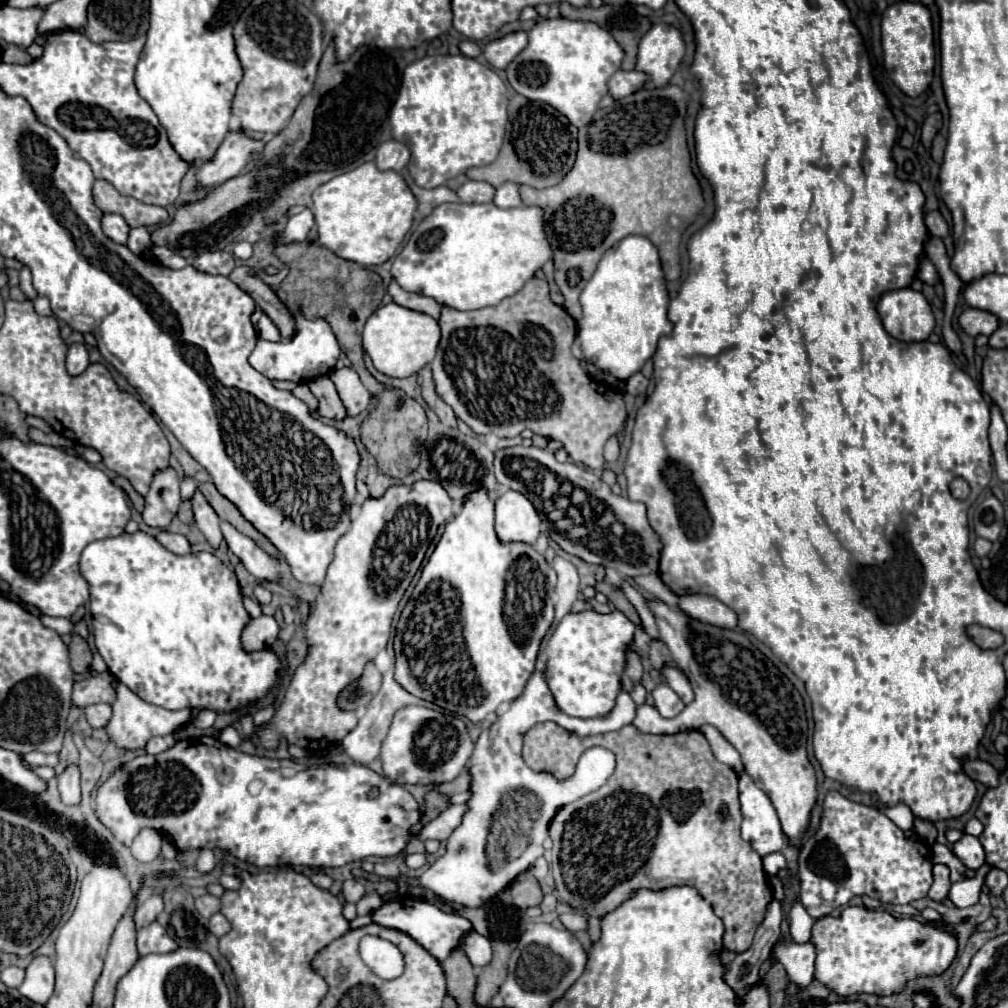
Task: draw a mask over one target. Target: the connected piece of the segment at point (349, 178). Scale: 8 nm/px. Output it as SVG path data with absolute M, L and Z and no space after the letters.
M374 161L320 185L312 199L318 241L338 257L356 261L364 267L382 265L394 255L396 247L410 231L416 211L416 197L402 175L396 171L378 171Z

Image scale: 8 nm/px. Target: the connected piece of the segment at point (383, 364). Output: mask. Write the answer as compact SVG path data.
M388 303L376 309L366 321L362 343L364 343L364 351L370 355L374 367L380 373L388 377L404 379L418 375L418 371L434 359L440 337L442 337L440 327L434 317L422 315L420 311L410 311L398 303Z

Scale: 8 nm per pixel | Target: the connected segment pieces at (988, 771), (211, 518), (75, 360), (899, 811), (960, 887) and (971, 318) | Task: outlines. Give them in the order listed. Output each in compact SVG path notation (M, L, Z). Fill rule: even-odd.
M964 761L962 765L964 765L964 771L972 779L984 783L986 787L998 787L1000 775L998 775L998 771L990 763L986 763L986 761Z
M196 491L192 497L192 511L194 511L194 519L198 529L204 533L204 537L208 539L208 543L212 547L218 547L222 541L222 531L220 531L220 517L216 515L216 511L210 507L210 503L206 503L206 497Z
M72 343L68 349L68 357L66 357L66 367L70 375L80 375L86 367L88 367L88 351L84 347L84 343Z
M878 803L878 807L884 811L884 815L888 819L892 819L906 835L906 839L912 837L912 829L914 829L914 815L906 805L896 805L896 807L884 807Z
M984 863L978 871L968 869L966 876L972 879L964 879L960 883L952 883L950 885L950 891L948 891L948 899L956 905L956 907L970 907L970 905L976 905L978 903L978 897L980 897L980 887L984 883L984 877L992 869L990 865Z
M966 309L960 319L958 319L962 331L970 337L976 337L976 335L992 335L1000 323L998 319L992 315L992 313L986 313L986 311L980 311L980 309Z

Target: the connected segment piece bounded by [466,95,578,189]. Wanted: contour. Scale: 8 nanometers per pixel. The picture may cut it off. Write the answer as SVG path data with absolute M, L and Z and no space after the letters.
M514 95L508 103L508 125L504 147L498 159L486 167L468 169L468 179L488 181L494 187L500 187L506 181L518 185L532 185L536 189L558 185L566 173L574 167L578 151L578 129L554 107L546 103L528 101L524 95Z

